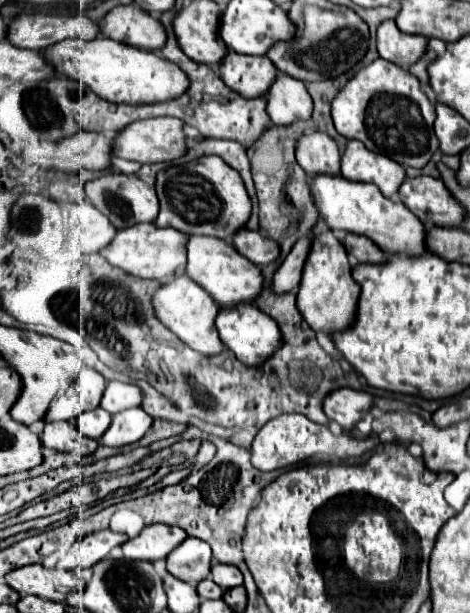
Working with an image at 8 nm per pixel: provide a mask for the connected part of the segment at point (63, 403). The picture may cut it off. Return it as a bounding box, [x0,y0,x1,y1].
[45,368,105,422]

